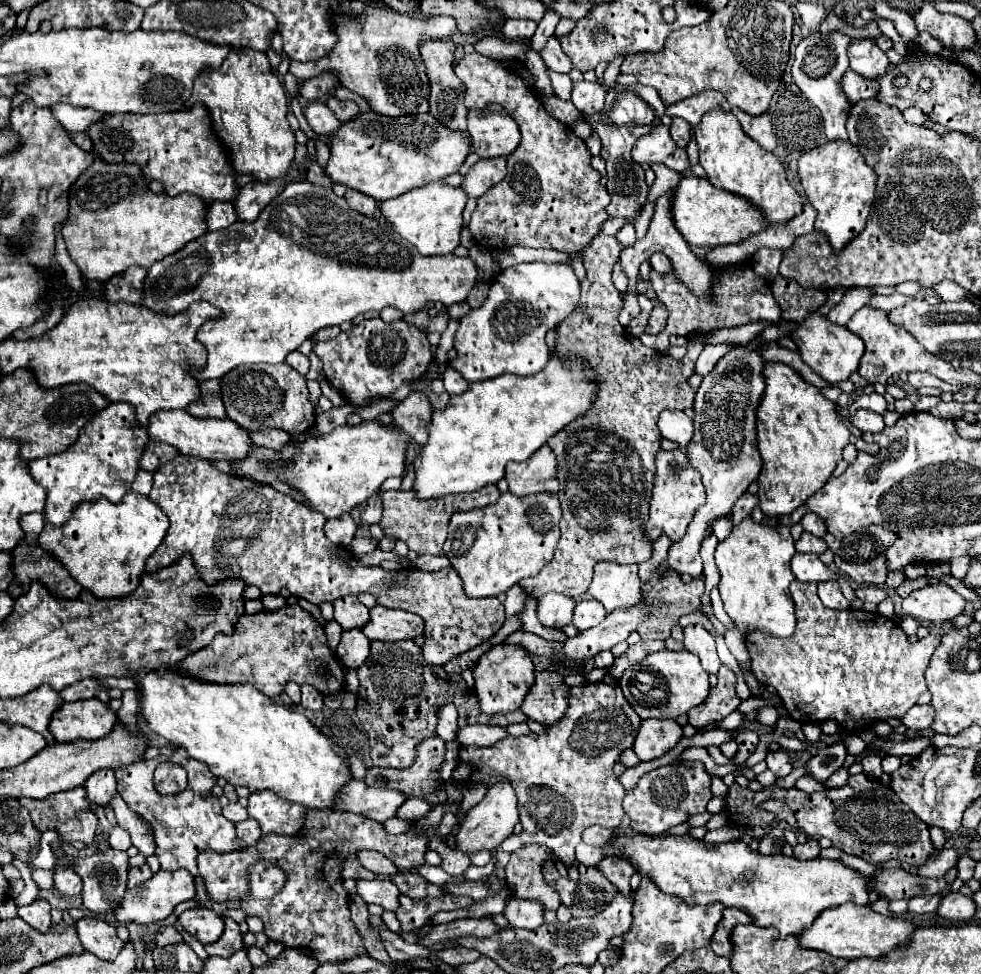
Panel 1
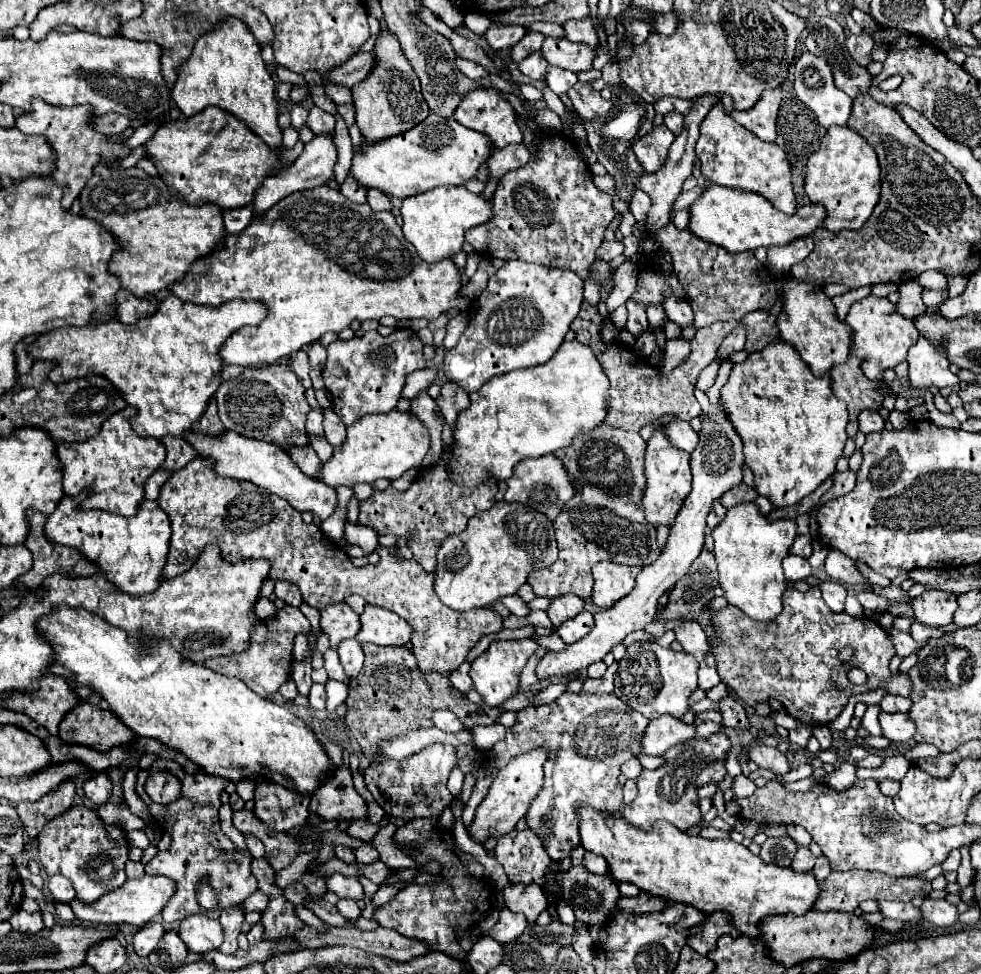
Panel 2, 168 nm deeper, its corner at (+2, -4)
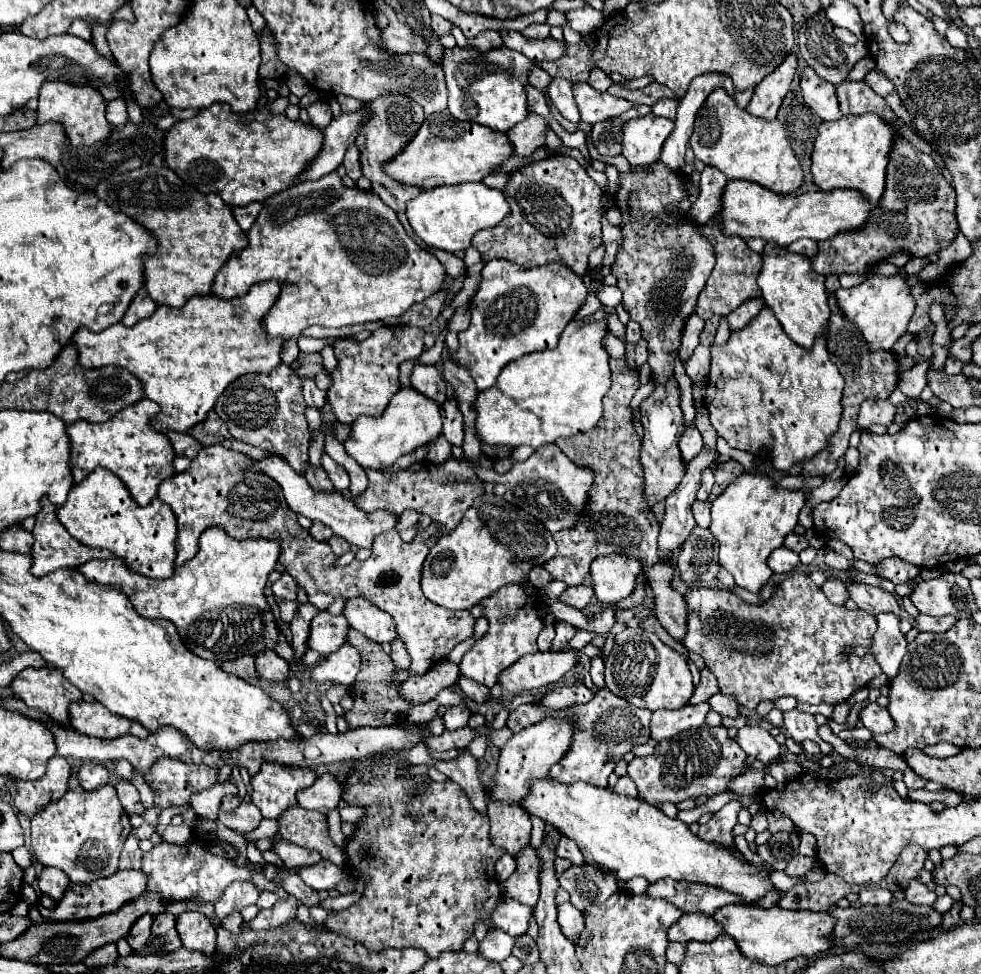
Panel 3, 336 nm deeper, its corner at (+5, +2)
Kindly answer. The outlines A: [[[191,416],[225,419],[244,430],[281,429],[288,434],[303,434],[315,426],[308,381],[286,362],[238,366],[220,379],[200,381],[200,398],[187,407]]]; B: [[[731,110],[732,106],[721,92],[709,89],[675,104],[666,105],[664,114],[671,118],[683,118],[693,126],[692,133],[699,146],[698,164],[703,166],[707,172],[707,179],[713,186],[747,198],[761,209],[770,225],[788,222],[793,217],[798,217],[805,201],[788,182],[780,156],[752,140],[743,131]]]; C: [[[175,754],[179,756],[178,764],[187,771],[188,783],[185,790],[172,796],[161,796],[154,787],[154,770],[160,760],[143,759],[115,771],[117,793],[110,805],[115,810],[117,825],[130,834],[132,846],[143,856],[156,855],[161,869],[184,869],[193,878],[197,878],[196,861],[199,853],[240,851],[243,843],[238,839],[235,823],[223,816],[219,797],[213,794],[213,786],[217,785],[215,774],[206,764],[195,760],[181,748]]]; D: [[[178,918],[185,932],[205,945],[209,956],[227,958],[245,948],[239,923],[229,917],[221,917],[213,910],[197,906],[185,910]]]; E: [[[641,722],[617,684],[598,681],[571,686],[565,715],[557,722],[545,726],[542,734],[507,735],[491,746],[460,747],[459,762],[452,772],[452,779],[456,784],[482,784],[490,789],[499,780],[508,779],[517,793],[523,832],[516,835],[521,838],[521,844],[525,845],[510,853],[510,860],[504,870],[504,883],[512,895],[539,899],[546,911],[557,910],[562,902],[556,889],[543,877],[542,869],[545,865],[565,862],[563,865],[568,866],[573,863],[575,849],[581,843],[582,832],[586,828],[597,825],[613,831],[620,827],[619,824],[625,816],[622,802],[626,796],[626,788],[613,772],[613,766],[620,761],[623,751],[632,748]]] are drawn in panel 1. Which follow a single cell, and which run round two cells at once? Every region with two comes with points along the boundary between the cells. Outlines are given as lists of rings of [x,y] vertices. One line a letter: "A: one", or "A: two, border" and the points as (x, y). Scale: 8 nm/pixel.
A: two, border (220, 379), (221, 400), (226, 416)
B: two, border (730, 112), (718, 106), (714, 107), (697, 123), (692, 125)
C: two, border (117, 793), (151, 828), (156, 854)
D: two, border (224, 917), (223, 930), (220, 936), (215, 941), (205, 945)
E: two, border (525, 844), (530, 841), (543, 843), (557, 856), (559, 861)

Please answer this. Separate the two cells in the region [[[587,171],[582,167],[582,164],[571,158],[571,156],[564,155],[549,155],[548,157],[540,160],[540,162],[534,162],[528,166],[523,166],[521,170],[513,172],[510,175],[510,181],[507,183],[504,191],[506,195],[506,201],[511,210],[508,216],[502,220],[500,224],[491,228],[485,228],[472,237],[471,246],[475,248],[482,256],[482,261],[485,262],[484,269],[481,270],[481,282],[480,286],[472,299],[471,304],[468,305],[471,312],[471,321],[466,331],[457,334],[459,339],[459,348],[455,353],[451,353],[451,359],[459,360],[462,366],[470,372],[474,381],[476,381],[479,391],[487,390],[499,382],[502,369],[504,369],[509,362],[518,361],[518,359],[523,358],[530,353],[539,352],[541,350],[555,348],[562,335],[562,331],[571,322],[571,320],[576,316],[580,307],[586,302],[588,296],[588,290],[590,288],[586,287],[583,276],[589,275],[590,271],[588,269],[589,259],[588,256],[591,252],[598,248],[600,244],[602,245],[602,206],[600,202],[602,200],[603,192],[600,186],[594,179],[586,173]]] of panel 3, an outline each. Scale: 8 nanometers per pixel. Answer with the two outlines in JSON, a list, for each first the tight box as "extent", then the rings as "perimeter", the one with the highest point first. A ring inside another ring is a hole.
[{"extent":[471,155,603,277],"perimeter":[[[549,155],[548,157],[523,166],[521,170],[510,175],[504,191],[506,201],[511,210],[508,216],[500,224],[491,228],[485,228],[472,237],[471,246],[482,256],[482,261],[508,260],[522,268],[535,268],[558,261],[565,264],[575,274],[583,277],[590,274],[588,269],[588,256],[591,252],[602,245],[602,200],[603,192],[594,179],[586,173],[582,164],[564,155]]]},{"extent":[450,260,589,391],"perimeter":[[[489,260],[481,270],[481,282],[476,295],[468,305],[471,312],[468,329],[457,334],[460,345],[450,357],[466,367],[479,391],[487,390],[499,382],[501,371],[509,362],[518,361],[530,353],[555,348],[564,328],[586,302],[589,289],[582,277],[562,262],[522,268],[508,260]]]}]

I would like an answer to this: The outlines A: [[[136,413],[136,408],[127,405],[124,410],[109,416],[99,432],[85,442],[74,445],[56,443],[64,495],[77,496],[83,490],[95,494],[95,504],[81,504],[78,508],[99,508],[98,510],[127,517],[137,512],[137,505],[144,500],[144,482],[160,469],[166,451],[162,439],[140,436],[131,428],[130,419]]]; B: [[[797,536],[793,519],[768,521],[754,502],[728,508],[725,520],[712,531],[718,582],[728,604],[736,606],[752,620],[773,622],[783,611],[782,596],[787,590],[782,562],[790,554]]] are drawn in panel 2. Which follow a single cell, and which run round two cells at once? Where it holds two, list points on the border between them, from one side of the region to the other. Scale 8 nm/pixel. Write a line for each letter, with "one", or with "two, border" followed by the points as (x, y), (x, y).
A: one
B: one

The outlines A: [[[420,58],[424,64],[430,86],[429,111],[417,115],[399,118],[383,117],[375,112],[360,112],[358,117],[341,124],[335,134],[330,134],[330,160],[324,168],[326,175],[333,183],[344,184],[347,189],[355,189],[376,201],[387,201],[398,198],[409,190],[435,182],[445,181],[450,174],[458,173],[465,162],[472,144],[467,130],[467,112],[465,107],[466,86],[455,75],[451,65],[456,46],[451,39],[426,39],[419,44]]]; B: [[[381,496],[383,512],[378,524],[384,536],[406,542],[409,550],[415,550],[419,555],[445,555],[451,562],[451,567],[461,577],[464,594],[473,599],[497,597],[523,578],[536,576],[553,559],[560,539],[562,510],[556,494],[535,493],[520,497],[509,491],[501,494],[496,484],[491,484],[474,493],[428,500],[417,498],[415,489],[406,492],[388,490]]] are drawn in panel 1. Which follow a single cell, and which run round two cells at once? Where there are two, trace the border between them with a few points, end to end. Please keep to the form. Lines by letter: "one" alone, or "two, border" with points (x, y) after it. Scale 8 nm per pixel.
A: two, border (428, 112), (449, 129), (465, 131)
B: two, border (501, 494), (492, 503), (457, 512), (448, 521), (447, 534), (443, 542), (444, 554)

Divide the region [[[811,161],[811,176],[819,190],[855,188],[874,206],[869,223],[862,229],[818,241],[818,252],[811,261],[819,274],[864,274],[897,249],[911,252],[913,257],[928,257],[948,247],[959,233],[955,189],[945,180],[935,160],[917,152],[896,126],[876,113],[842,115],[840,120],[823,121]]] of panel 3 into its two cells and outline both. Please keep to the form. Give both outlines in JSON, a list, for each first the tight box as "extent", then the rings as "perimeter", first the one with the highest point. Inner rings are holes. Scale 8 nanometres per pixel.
[{"extent":[811,113,897,205],"perimeter":[[[876,113],[842,115],[840,120],[823,121],[814,141],[811,156],[811,176],[818,189],[855,188],[870,205],[879,204],[886,189],[889,156],[897,141],[896,126],[891,126]]]},{"extent":[811,132,959,274],"perimeter":[[[899,132],[896,133],[897,141],[889,156],[887,167],[886,189],[880,197],[879,204],[874,206],[869,223],[855,232],[841,232],[834,238],[818,241],[818,252],[811,258],[812,267],[819,274],[864,274],[871,268],[885,260],[890,251],[903,249],[911,252],[913,257],[928,257],[933,252],[949,246],[959,233],[959,225],[956,216],[957,196],[940,170],[937,163],[928,155],[920,154],[914,149],[912,143],[907,141]]]}]

